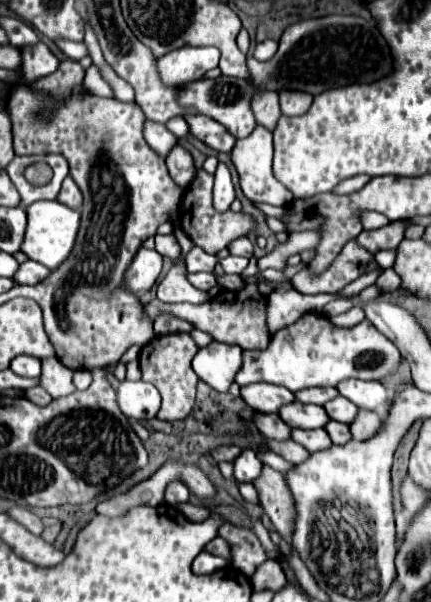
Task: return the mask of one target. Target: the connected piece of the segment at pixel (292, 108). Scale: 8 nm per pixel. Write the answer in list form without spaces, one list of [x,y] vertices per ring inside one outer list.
[[[283,89],[279,91],[279,103],[281,103],[281,111],[285,115],[303,115],[311,103],[313,97],[309,93],[301,93],[301,91],[293,91],[293,89]]]

